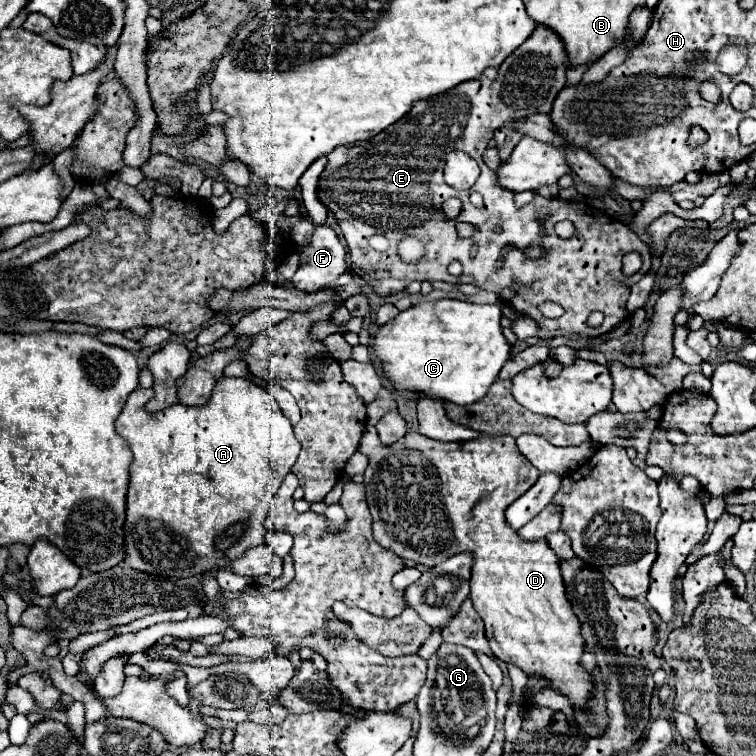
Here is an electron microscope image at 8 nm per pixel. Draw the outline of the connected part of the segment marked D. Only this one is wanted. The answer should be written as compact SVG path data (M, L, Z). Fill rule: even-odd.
M368 424L358 450L370 458L364 472L364 486L374 518L372 530L376 542L410 560L418 560L420 556L450 558L458 552L470 550L474 554L470 600L486 624L492 654L506 664L518 666L526 676L540 676L548 680L548 688L568 696L574 710L588 712L594 676L582 668L586 642L580 634L580 620L572 612L566 598L564 580L560 576L560 560L556 554L552 554L546 540L520 540L520 536L516 536L516 532L504 520L504 510L538 480L536 468L532 468L532 464L520 454L514 438L480 436L478 440L470 440L466 444L436 442L410 430L404 436L404 448L400 448L400 440L392 446L382 446L376 428Z

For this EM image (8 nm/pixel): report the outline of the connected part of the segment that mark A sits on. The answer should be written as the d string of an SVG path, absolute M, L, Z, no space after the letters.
M220 378L216 382L216 388L212 390L212 396L206 406L184 406L176 404L172 408L166 408L164 412L146 412L144 404L152 398L154 390L152 388L136 388L122 410L122 414L116 420L116 432L128 442L134 462L130 466L130 488L128 488L128 498L126 498L126 524L124 524L124 536L126 536L126 566L136 568L140 572L148 574L158 574L158 576L176 576L176 578L188 578L188 576L200 576L202 572L210 568L228 568L234 558L244 554L248 548L258 546L266 540L268 530L264 526L264 520L272 508L274 494L278 492L284 476L292 470L294 462L298 460L300 452L300 442L294 438L294 428L292 424L284 418L276 398L262 386L254 384L252 380L246 378Z

